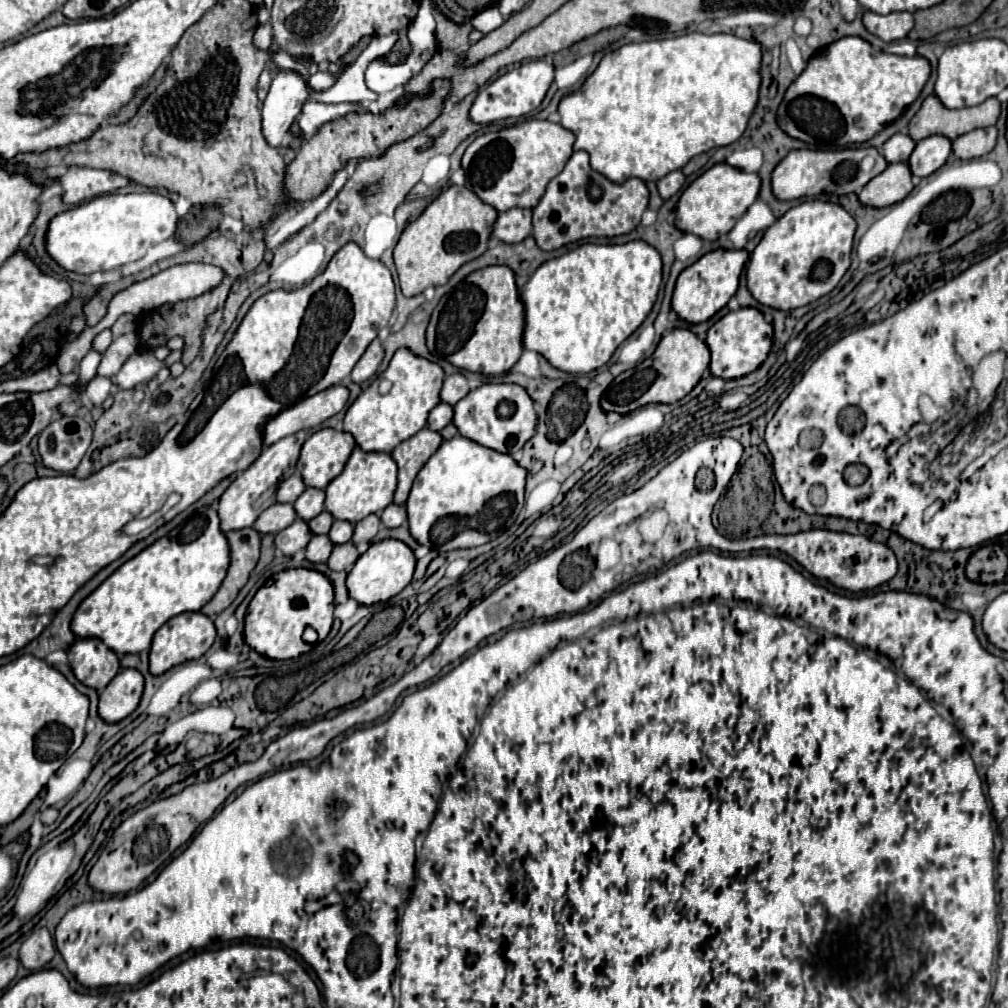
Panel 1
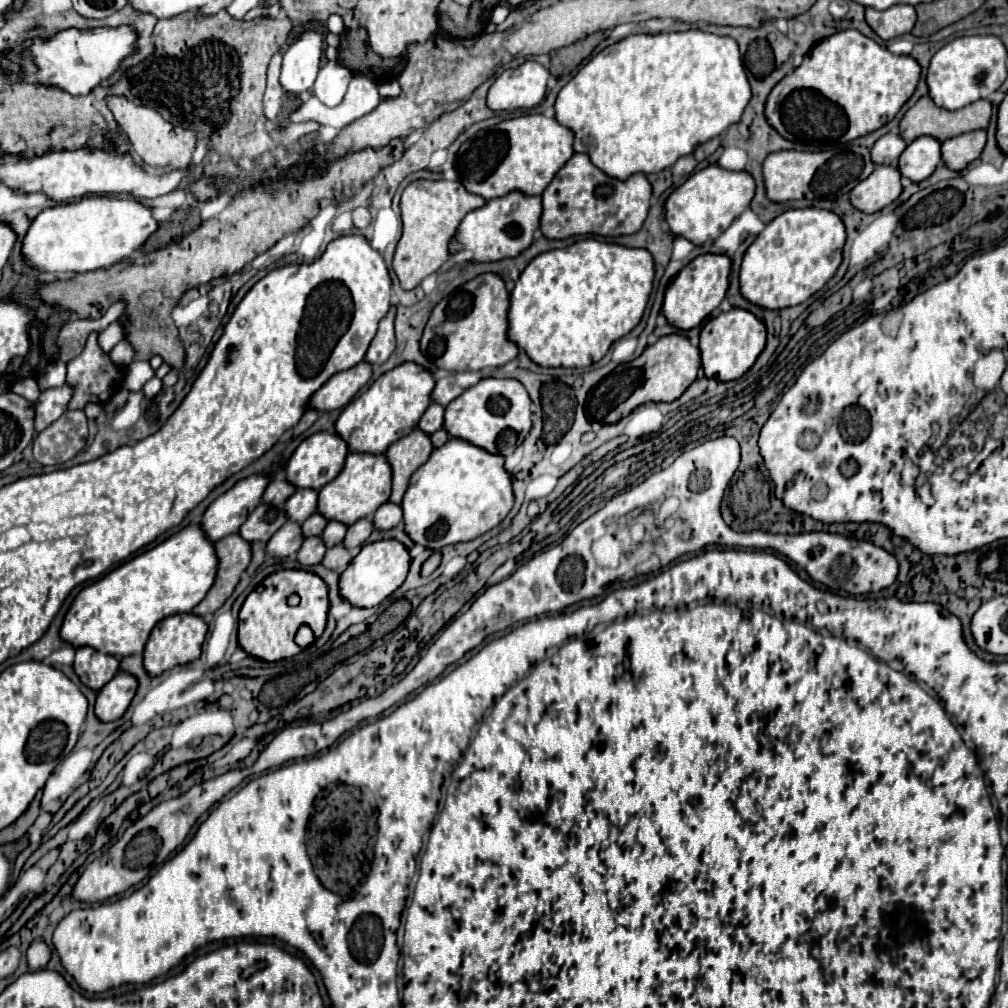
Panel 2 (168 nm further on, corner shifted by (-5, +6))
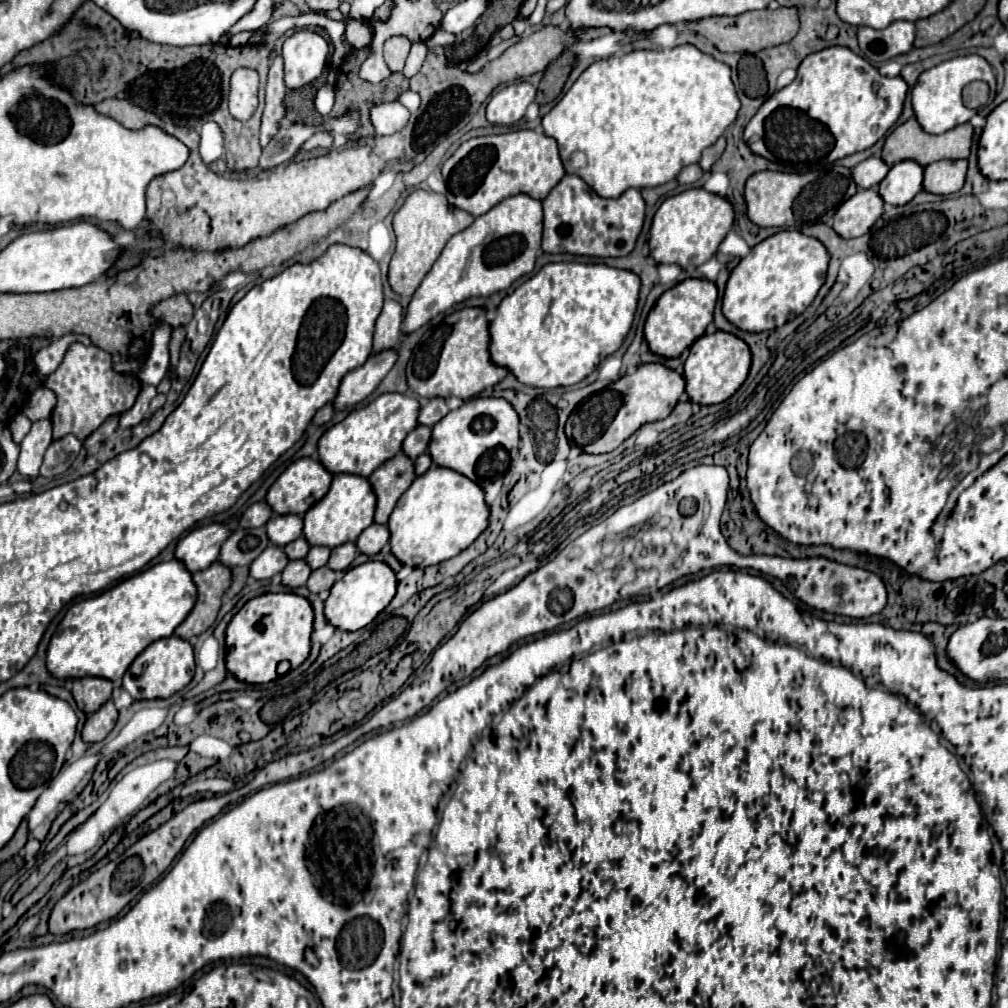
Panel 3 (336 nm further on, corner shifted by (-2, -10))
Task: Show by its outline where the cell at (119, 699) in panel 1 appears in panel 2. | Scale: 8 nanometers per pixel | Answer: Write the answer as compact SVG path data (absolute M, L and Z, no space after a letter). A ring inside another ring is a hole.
M119 672L111 682L107 682L99 690L95 702L95 716L101 722L113 722L121 718L131 698L135 696L135 688L137 688L137 680L133 676L127 676L125 672Z

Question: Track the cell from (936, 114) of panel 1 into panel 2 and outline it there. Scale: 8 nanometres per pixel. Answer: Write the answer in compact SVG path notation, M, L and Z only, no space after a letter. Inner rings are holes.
M923 96L917 100L915 106L911 106L905 116L901 118L899 122L899 136L905 140L905 142L913 142L915 138L919 136L933 136L935 140L943 142L943 140L949 140L949 138L955 138L955 136L961 136L965 132L973 132L973 130L981 130L981 128L987 128L989 126L989 120L991 120L991 104L987 100L977 100L961 110L943 110L939 106L935 106L935 102L929 98L929 96Z

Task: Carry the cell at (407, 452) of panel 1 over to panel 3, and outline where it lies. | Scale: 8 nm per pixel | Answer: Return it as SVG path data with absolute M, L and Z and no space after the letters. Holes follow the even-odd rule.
M400 452L392 460L384 462L380 468L376 468L376 472L372 472L372 476L368 480L372 482L374 492L378 496L374 522L386 524L396 502L398 502L398 498L416 480L414 460L408 458L404 452Z

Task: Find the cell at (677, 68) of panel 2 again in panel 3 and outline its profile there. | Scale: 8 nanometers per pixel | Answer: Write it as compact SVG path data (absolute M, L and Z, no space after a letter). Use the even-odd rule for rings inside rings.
M684 44L670 50L638 50L594 62L542 118L542 126L546 136L558 142L568 174L580 176L602 198L618 198L628 188L666 184L684 166L696 164L702 150L712 146L736 120L738 110L740 100L732 84L730 66L710 58L696 46Z

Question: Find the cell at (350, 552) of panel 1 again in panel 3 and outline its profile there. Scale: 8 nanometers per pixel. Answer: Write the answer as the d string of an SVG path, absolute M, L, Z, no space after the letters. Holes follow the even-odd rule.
M324 566L324 568L318 568L310 574L306 586L308 586L310 592L322 594L322 592L328 592L334 582L336 582L336 572L332 572L332 568Z

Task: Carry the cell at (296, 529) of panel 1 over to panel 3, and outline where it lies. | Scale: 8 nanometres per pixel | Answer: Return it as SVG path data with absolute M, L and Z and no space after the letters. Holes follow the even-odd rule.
M270 544L250 566L250 576L254 576L256 580L268 580L276 574L280 574L286 564L288 564L288 556L284 556L284 550L276 544Z

